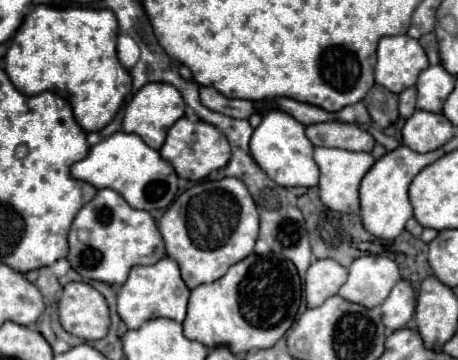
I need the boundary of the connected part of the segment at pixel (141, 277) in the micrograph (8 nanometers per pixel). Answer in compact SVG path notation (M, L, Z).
M163 257L155 265L131 269L129 279L123 283L117 295L117 313L129 329L139 329L145 321L157 319L157 317L183 323L185 311L187 311L187 299L189 299L189 289L179 275L177 263L171 257Z

